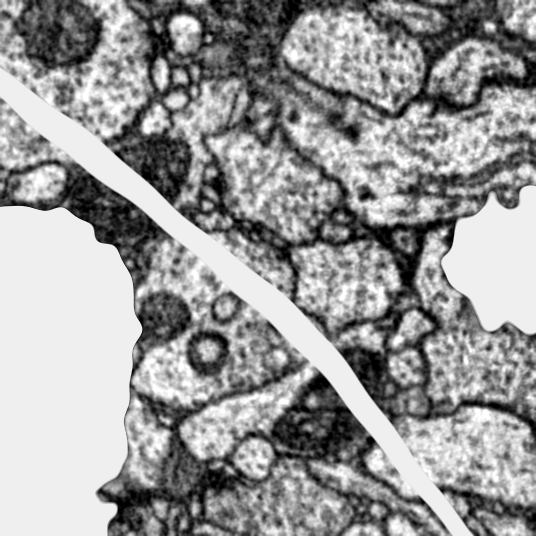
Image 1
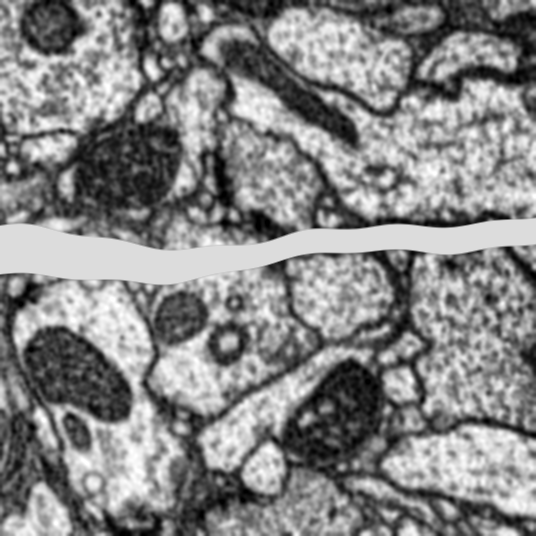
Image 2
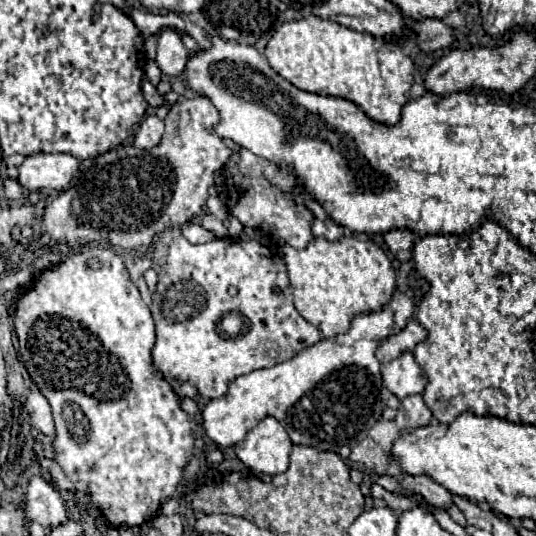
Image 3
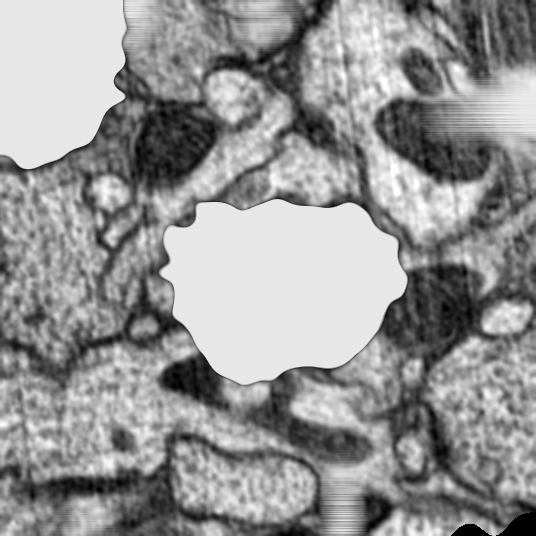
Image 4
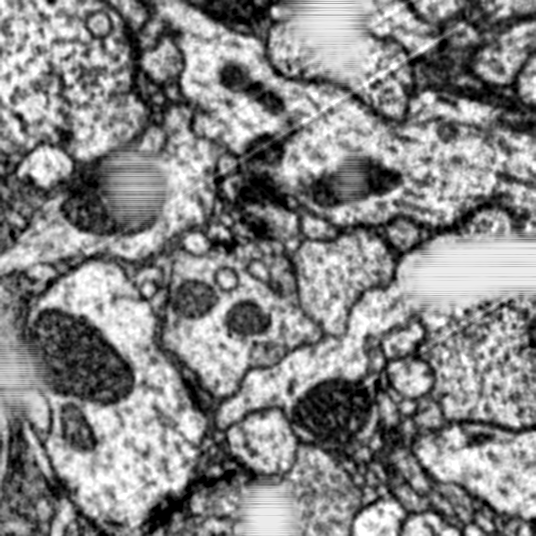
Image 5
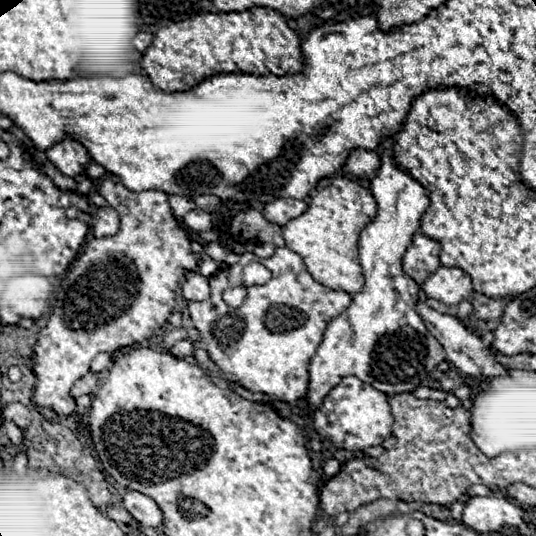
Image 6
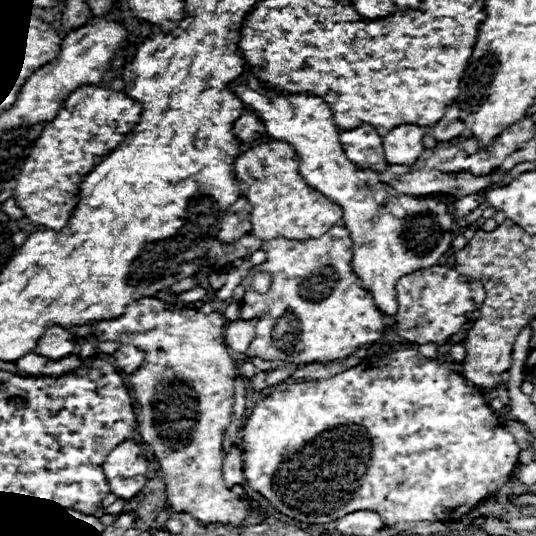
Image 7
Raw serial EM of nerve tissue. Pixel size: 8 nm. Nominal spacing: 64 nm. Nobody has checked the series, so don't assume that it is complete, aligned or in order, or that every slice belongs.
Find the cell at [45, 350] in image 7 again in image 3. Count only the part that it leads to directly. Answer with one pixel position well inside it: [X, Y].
[172, 57]

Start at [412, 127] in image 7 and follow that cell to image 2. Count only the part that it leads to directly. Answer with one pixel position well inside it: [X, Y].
[400, 384]

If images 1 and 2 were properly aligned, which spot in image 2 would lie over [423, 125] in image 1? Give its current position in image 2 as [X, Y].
[409, 125]

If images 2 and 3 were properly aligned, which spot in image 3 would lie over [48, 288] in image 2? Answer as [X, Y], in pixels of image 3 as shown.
[47, 270]

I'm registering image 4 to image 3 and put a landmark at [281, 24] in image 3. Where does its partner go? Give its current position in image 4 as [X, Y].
[308, 509]

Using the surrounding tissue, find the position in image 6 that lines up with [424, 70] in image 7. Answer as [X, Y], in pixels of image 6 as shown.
[519, 249]

